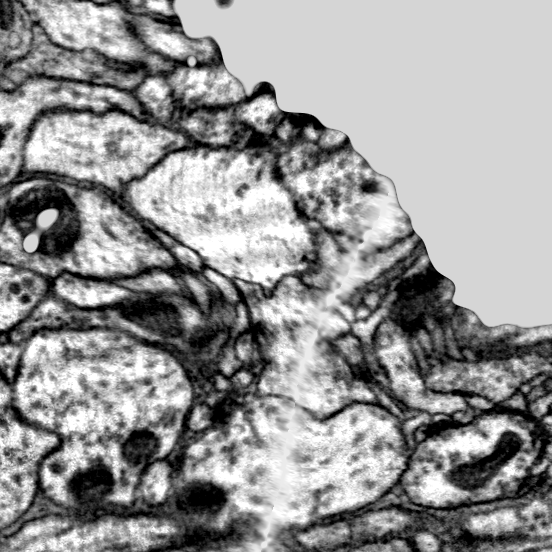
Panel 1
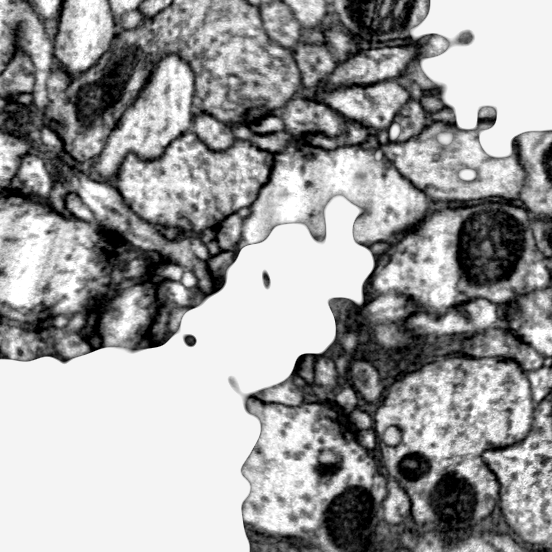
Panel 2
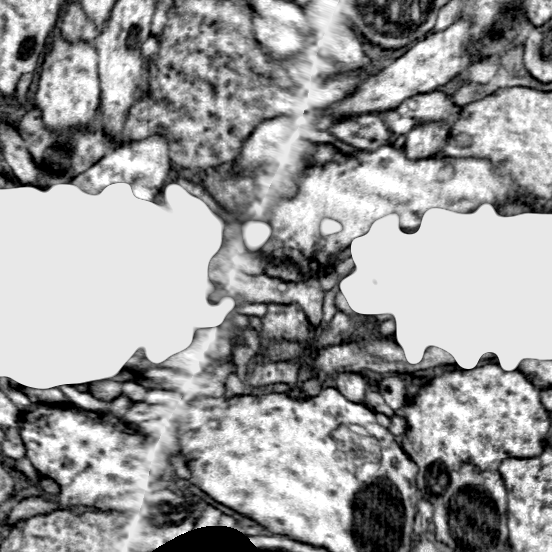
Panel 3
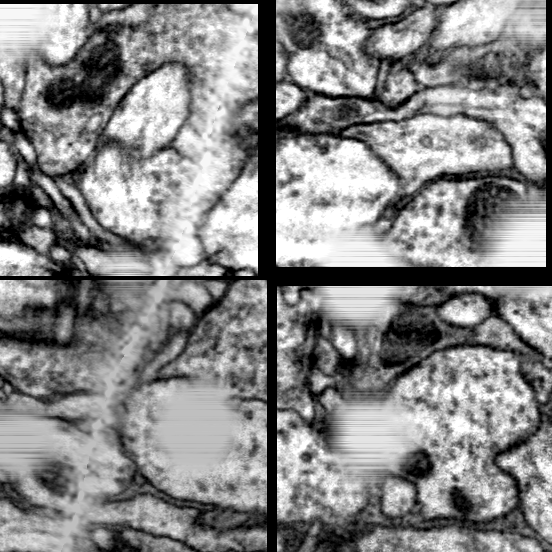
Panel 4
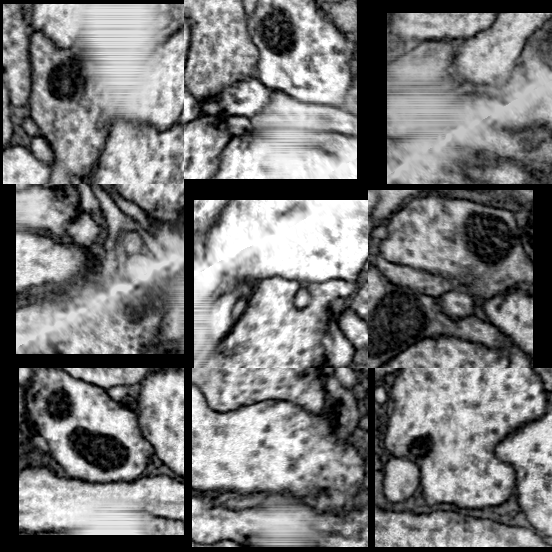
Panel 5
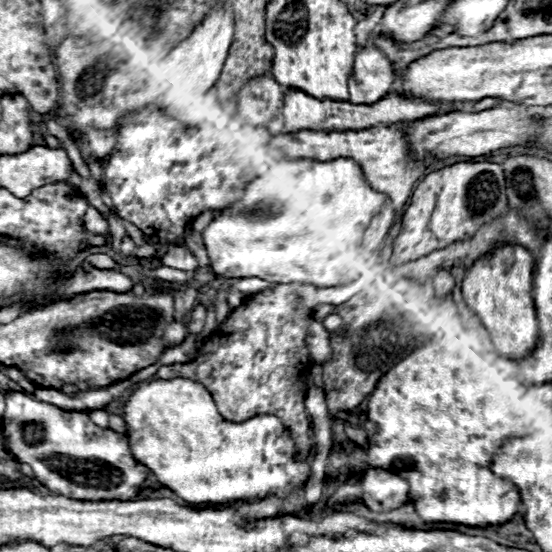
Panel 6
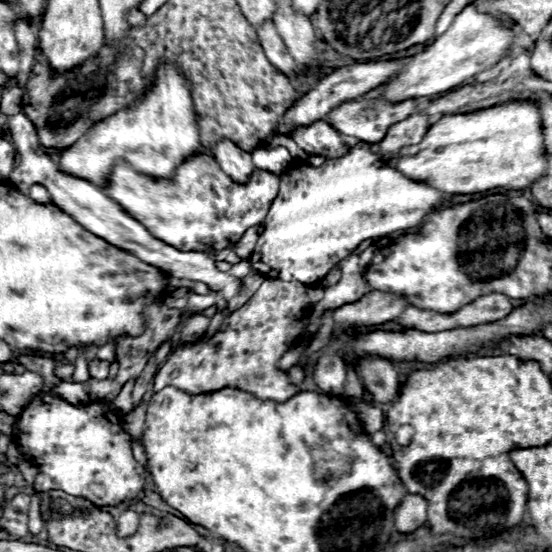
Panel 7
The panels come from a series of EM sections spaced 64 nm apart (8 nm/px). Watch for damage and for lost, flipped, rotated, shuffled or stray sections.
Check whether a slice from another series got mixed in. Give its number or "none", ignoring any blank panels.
none

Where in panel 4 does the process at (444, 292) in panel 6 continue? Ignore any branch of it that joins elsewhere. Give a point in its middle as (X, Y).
(467, 310)

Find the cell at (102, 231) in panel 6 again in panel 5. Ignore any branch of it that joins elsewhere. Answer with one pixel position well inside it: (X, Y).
(90, 205)

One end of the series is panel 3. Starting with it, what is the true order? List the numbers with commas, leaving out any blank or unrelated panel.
3, 7, 2, 1, 4, 5, 6

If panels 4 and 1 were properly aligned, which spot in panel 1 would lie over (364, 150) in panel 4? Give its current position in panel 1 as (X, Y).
(180, 163)

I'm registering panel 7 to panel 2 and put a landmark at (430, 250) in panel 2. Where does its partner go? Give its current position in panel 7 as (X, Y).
(429, 242)

